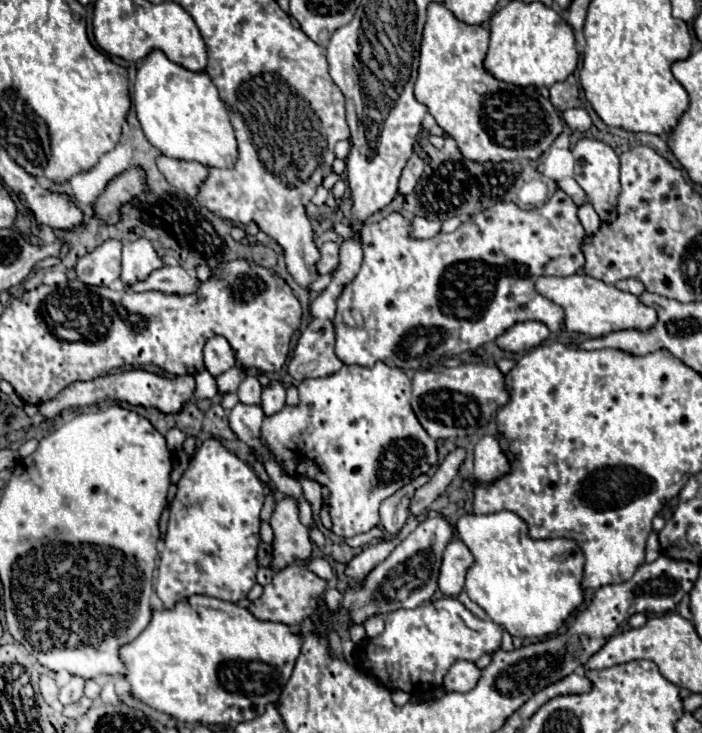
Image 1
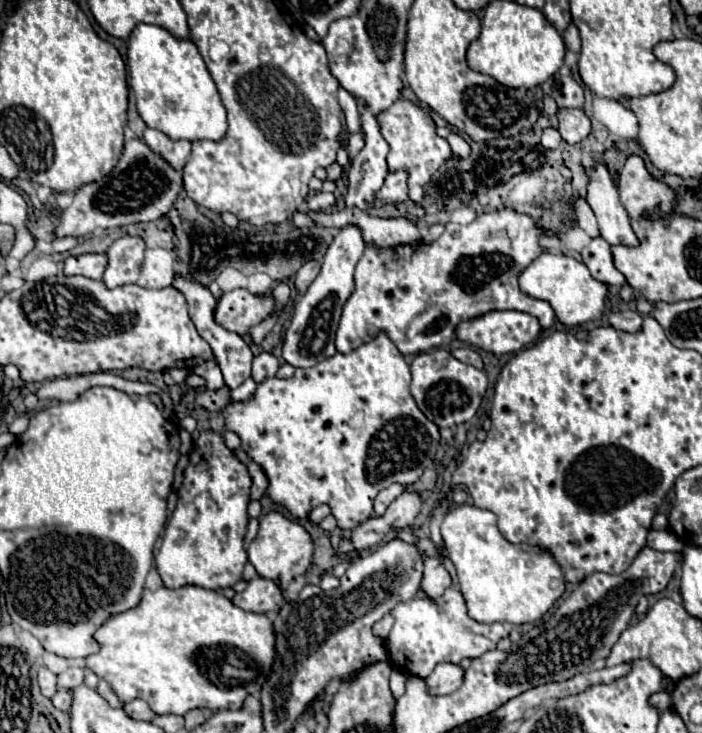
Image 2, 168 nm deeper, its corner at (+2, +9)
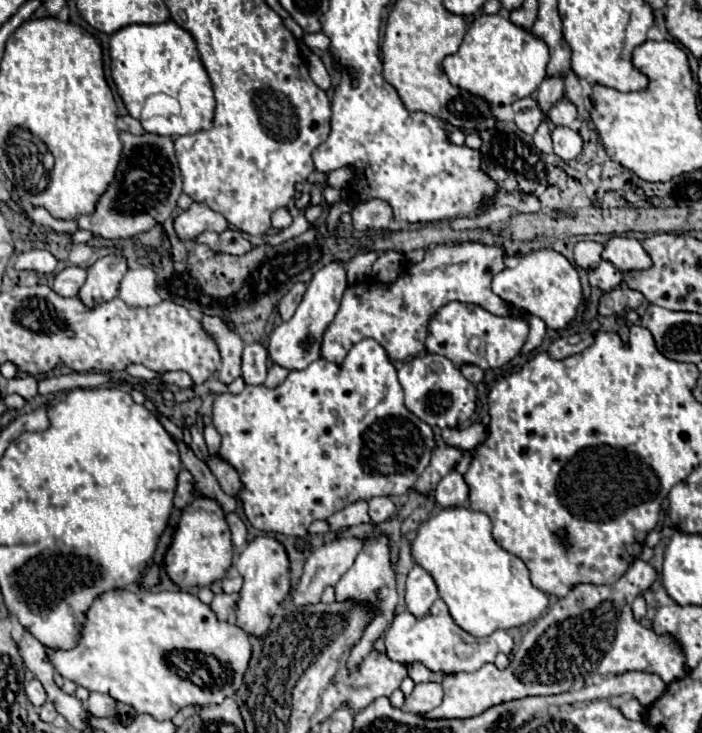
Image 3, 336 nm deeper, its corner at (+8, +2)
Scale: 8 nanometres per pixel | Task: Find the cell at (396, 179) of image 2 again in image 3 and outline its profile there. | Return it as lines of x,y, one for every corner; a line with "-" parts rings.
370,198
368,202
356,202
352,208
352,220
356,230
386,230
394,222
392,206

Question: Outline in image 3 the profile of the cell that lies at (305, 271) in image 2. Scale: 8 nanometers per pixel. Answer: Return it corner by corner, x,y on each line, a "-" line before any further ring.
298,282
298,284
294,284
294,286
292,286
292,290
290,290
282,300
280,300
280,304
278,304
278,312
280,312
282,320
292,318
292,314
294,314
294,310
296,310
296,306
298,306
298,304
300,304
300,300
302,300
304,290
306,290
306,284
304,284
304,282

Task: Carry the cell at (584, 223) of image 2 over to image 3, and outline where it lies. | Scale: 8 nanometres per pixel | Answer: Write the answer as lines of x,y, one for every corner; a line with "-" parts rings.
580,242
574,247
574,260
578,266
582,266
584,270
596,268
598,262
602,260
601,253
604,249
603,244
596,242

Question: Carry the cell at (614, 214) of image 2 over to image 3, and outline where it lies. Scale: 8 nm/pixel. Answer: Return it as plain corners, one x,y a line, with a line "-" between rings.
612,236
608,242
604,242
602,258
620,270
644,270
652,266
650,256
644,252
642,244
624,236

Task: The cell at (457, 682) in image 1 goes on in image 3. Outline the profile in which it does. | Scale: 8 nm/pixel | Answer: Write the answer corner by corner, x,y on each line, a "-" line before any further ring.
422,682
422,684
416,684
414,692
406,698
404,710
412,712
412,714
424,714
424,712
440,706
442,698
444,698
442,684
438,684
438,682

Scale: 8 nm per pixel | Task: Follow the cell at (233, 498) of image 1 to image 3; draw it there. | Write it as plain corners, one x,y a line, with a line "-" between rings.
194,492
192,502
182,510
182,516
174,530
172,544
164,554
166,574
178,588
188,590
192,586
198,588
210,586
212,582
226,578
230,566
232,566
232,534
226,522
226,514
214,498

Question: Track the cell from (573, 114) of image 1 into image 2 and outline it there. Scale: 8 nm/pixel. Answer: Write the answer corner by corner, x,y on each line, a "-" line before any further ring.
558,109
558,131
570,145
580,143
590,133
590,119
582,109

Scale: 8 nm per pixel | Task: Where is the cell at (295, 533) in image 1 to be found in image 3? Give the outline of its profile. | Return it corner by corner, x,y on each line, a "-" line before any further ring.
258,536
246,544
246,548
236,556
236,570
244,576
244,586
240,590
240,600
236,606
236,624
248,634
264,634
268,630
272,616
276,614
280,602
290,594
290,560
284,544
272,536

